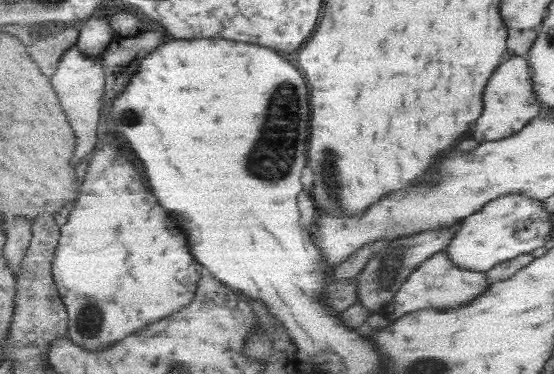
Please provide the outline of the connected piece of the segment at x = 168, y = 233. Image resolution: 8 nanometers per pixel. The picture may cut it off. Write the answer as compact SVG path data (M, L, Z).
M144 32L143 34L138 34L137 36L131 36L129 38L116 36L110 42L110 45L107 47L106 51L102 56L100 56L100 60L102 61L102 65L104 71L106 72L106 108L105 112L107 112L106 124L107 125L107 138L104 139L101 146L103 148L97 149L95 152L95 158L91 160L91 164L89 164L89 172L87 172L87 178L85 178L85 184L83 184L83 188L81 188L81 196L79 196L79 202L77 202L77 206L75 206L75 210L73 210L73 214L71 214L71 218L69 218L69 222L64 224L62 227L62 237L60 238L58 244L58 252L53 264L54 267L54 279L56 285L58 286L58 290L63 292L62 299L67 305L68 314L70 316L70 328L68 329L68 336L73 342L76 342L79 346L86 348L87 350L105 350L106 348L110 348L116 342L123 340L123 338L127 338L129 334L135 334L135 332L141 332L145 326L149 326L149 324L153 324L153 322L159 322L159 320L165 320L167 316L171 316L171 314L175 314L175 312L179 312L179 308L183 308L183 306L187 306L187 304L191 304L194 301L196 292L198 292L198 282L201 280L201 274L203 274L203 266L199 264L195 258L193 258L194 254L189 252L189 240L187 240L187 236L185 236L185 232L183 232L183 228L177 224L177 220L173 218L173 216L169 216L167 214L167 210L157 202L157 198L149 192L147 186L145 186L145 182L143 182L143 176L139 174L139 170L135 168L135 164L133 164L132 160L128 160L123 156L126 152L119 149L119 139L118 135L113 136L113 126L112 120L112 102L119 98L119 95L127 88L129 81L133 78L133 75L139 70L142 60L147 58L161 42L163 42L163 38L165 38L165 34L161 34L161 32Z

